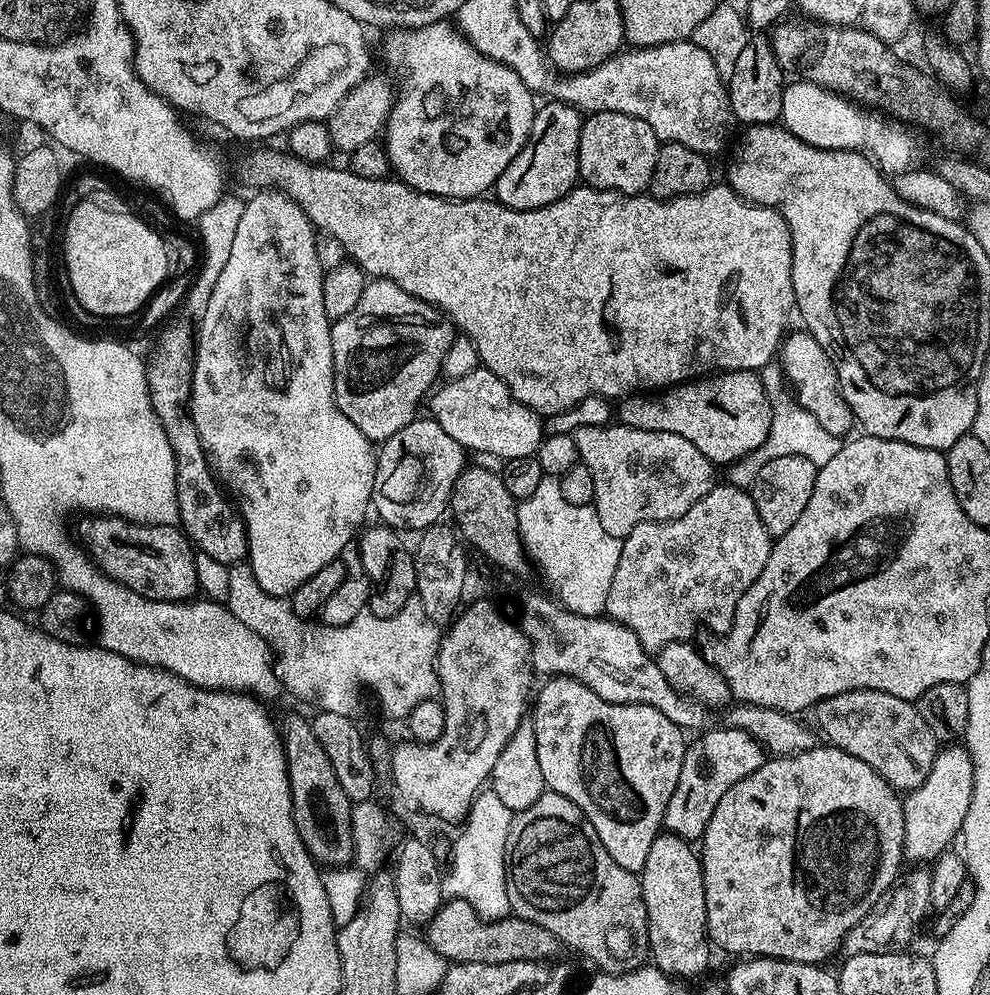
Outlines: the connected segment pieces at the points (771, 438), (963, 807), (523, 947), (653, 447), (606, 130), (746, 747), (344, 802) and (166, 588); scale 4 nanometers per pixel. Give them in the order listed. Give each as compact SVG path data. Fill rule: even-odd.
M779 363L767 364L762 370L762 379L764 389L768 391L768 397L772 403L770 434L766 434L766 442L762 442L762 446L758 446L758 450L746 454L727 469L727 483L745 490L751 489L755 485L760 471L774 458L801 456L819 466L830 462L830 458L834 458L834 454L838 454L842 443L841 437L830 434L830 430L822 430L822 426L818 426L818 418L814 418L814 414L807 412L789 395L786 391L785 381L782 379L782 368Z
M944 746L937 751L934 758L934 766L930 766L930 774L926 774L926 782L922 782L922 786L918 786L914 791L907 793L903 797L902 803L904 806L904 859L905 861L915 862L917 865L924 866L929 862L937 860L943 852L949 851L953 847L952 839L955 841L960 835L962 830L962 822L966 822L966 810L970 810L970 802L972 801L972 795L974 794L974 766L972 765L972 759L968 753L968 749L963 746L957 746L957 748L948 748L952 746Z
M445 899L434 918L426 925L426 943L433 952L452 964L466 962L486 962L487 964L501 964L502 962L526 962L538 960L551 961L556 951L561 951L560 939L546 926L538 926L534 922L524 920L521 916L511 914L500 920L483 920L465 900Z
M611 422L600 426L582 426L574 435L578 442L580 463L588 467L594 478L592 504L598 514L598 522L602 522L606 534L621 541L630 534L634 526L642 522L673 520L686 514L686 510L690 510L690 506L694 506L694 502L701 500L714 486L712 461L704 457L702 450L698 450L694 442L678 434L638 430L619 422Z
M594 112L585 119L578 138L579 179L587 187L606 192L640 194L651 185L661 141L642 118L617 112Z
M727 726L711 728L701 731L697 735L701 736L685 747L678 786L674 786L670 802L666 802L663 827L689 842L699 841L703 837L710 814L714 814L714 806L718 806L722 794L726 794L734 782L742 782L742 778L754 774L754 770L758 770L762 763L760 743L750 734Z
M296 712L290 713L284 724L282 720L282 739L286 754L286 770L290 778L294 826L298 830L298 838L302 838L306 850L317 865L328 868L351 865L353 858L350 818L353 803L346 798L346 790L342 790L338 777L334 775L334 766L330 766L330 758L326 758L322 742L314 738L309 717L299 716Z
M92 514L80 524L83 547L100 571L111 580L142 594L142 598L174 602L189 601L197 595L200 583L196 573L194 545L176 524L134 524L121 516Z

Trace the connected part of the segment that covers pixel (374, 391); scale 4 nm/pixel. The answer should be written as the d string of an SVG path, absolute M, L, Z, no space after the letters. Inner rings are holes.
M372 278L365 283L362 290L362 298L358 298L358 303L354 305L354 310L350 310L350 314L346 314L346 318L338 318L331 321L332 326L332 357L334 358L334 395L336 396L336 405L338 410L342 410L342 414L346 414L346 418L350 418L350 422L354 422L354 426L358 426L358 430L362 430L362 434L366 434L366 438L373 442L383 442L390 439L394 434L398 434L398 430L402 430L402 426L406 426L411 420L417 419L420 408L420 399L427 397L433 391L434 383L432 382L440 376L440 367L442 366L442 358L446 358L446 350L450 350L452 343L456 341L458 329L440 309L434 307L433 304L427 304L424 300L418 299L414 294L406 294L406 290L402 290L402 286L398 286L389 280Z

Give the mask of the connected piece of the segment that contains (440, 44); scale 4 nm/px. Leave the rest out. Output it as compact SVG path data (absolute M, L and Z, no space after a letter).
M451 23L427 24L424 28L398 28L389 31L385 36L388 37L384 40L384 56L400 71L401 76L400 84L398 80L398 91L395 93L388 121L384 124L382 131L382 143L384 149L388 151L392 172L402 183L409 184L414 190L435 196L445 196L447 200L475 200L483 197L487 193L484 191L487 188L489 191L496 185L502 170L506 170L506 166L510 166L510 162L514 162L518 150L522 150L522 146L528 140L530 126L536 117L537 97L526 86L526 82L522 82L522 78L518 78L518 74L514 74L514 70L510 70L510 66L502 66L489 56L482 55L464 37L464 33L460 31L459 27L453 26Z

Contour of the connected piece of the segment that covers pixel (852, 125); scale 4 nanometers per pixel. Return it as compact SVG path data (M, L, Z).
M797 79L796 84L789 83L784 89L782 98L782 114L780 120L783 127L790 134L802 138L810 146L818 146L822 150L852 150L863 152L865 156L876 161L877 168L885 174L897 174L905 172L913 167L912 159L916 156L916 140L912 137L913 129L909 125L876 110L858 106L857 101L842 96L838 92L831 92L829 88L823 88L812 84L809 80Z

